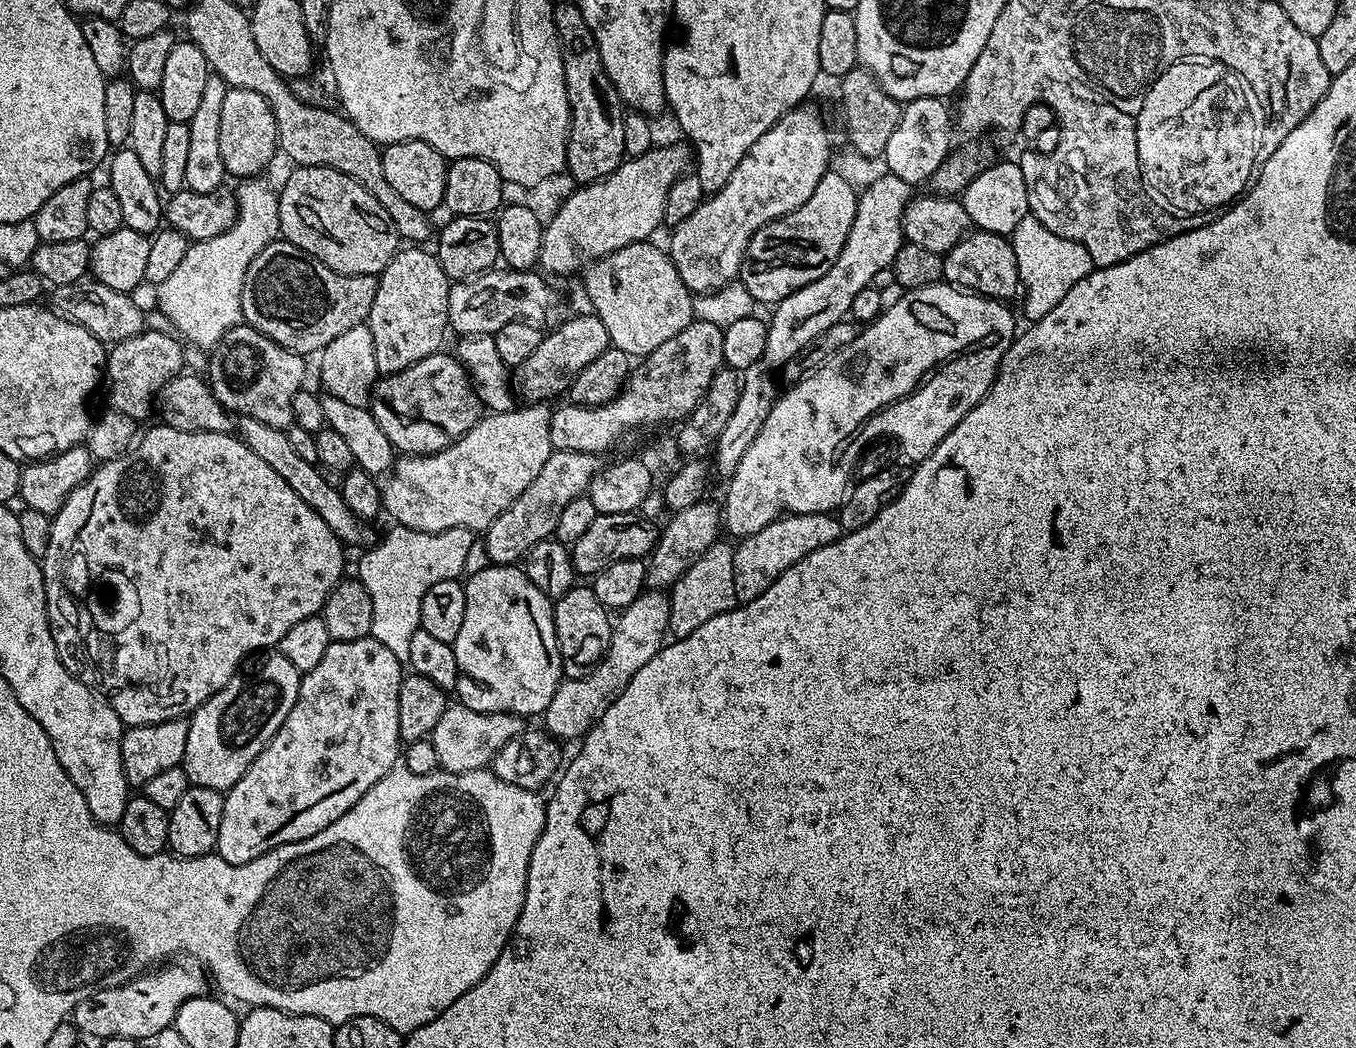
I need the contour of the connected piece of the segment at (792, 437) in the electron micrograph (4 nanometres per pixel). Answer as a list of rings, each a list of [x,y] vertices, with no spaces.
[[[947,282],[910,288],[900,295],[904,296],[898,297],[892,305],[889,303],[881,314],[858,334],[858,338],[854,338],[854,342],[850,342],[850,346],[838,350],[826,363],[801,376],[800,381],[785,387],[785,392],[783,389],[777,395],[774,406],[770,410],[766,422],[762,425],[762,431],[758,433],[758,438],[754,438],[754,442],[750,442],[750,450],[746,450],[746,454],[742,454],[742,462],[738,462],[738,470],[734,470],[734,474],[727,481],[728,493],[725,494],[724,500],[722,499],[722,528],[727,535],[729,532],[730,535],[736,536],[735,538],[743,538],[750,534],[758,534],[758,530],[762,530],[762,526],[794,512],[802,514],[835,513],[849,491],[850,481],[848,482],[848,479],[852,476],[856,455],[871,440],[876,440],[879,436],[893,436],[900,443],[901,450],[912,459],[912,462],[925,460],[938,446],[938,442],[942,442],[942,438],[946,438],[946,434],[950,434],[950,430],[954,430],[954,426],[958,426],[958,422],[962,422],[962,418],[966,418],[966,414],[987,394],[988,388],[994,382],[997,370],[1000,369],[1000,363],[1006,350],[1017,339],[1016,320],[1012,317],[1011,310],[1008,309],[1009,305],[987,296],[977,296],[974,292],[957,288],[955,284]]]

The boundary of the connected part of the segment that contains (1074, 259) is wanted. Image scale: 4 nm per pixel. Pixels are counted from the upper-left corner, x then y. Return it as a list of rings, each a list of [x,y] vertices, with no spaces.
[[[1028,215],[1015,227],[1011,237],[1012,248],[1018,260],[1019,278],[1024,296],[1024,312],[1031,323],[1041,320],[1082,281],[1094,265],[1089,252],[1080,243],[1064,239],[1046,230],[1036,216]]]

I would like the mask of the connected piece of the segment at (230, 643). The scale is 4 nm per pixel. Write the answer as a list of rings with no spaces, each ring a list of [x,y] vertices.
[[[163,422],[157,425],[137,442],[133,452],[125,451],[118,458],[97,463],[86,483],[69,494],[63,506],[51,517],[48,553],[42,557],[48,621],[58,658],[62,658],[62,666],[66,666],[70,674],[79,676],[86,687],[95,689],[108,701],[125,726],[178,720],[195,712],[198,706],[218,694],[218,690],[237,675],[239,668],[236,667],[251,652],[279,645],[290,626],[302,622],[302,618],[317,615],[334,586],[345,575],[346,548],[334,530],[330,530],[330,526],[326,526],[326,522],[322,522],[322,518],[318,518],[318,514],[298,498],[285,479],[258,458],[239,435],[174,430]]]

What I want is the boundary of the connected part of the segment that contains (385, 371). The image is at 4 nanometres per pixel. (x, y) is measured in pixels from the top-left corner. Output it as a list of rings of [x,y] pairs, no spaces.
[[[404,246],[380,272],[374,306],[367,318],[370,334],[374,334],[376,371],[384,376],[404,372],[414,362],[433,356],[445,347],[444,331],[449,331],[448,289],[450,281],[439,259],[420,246]]]

